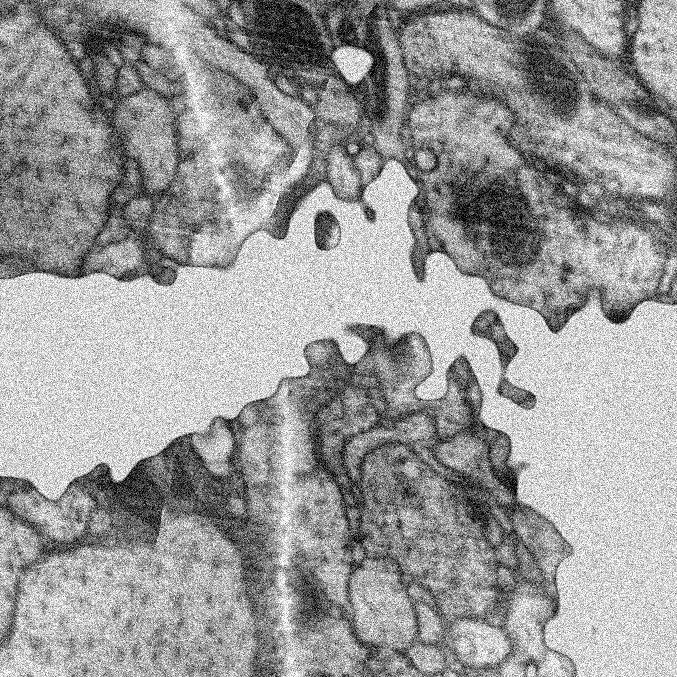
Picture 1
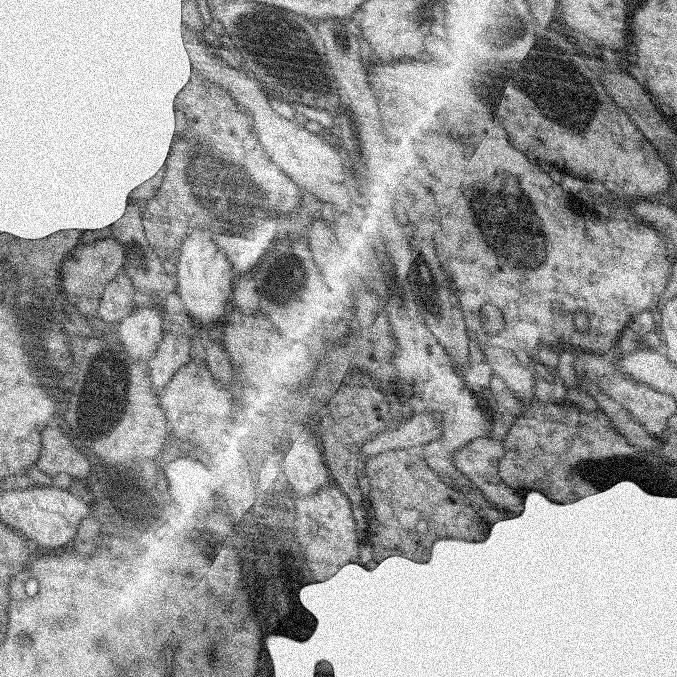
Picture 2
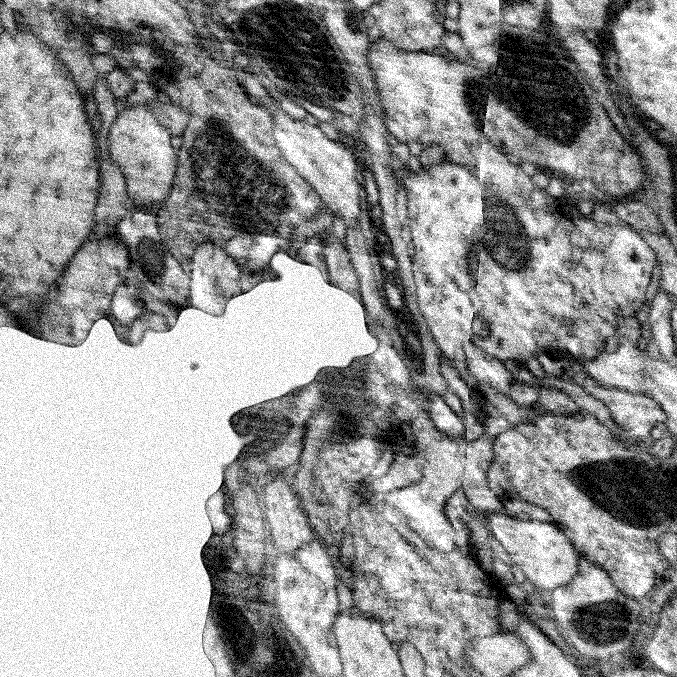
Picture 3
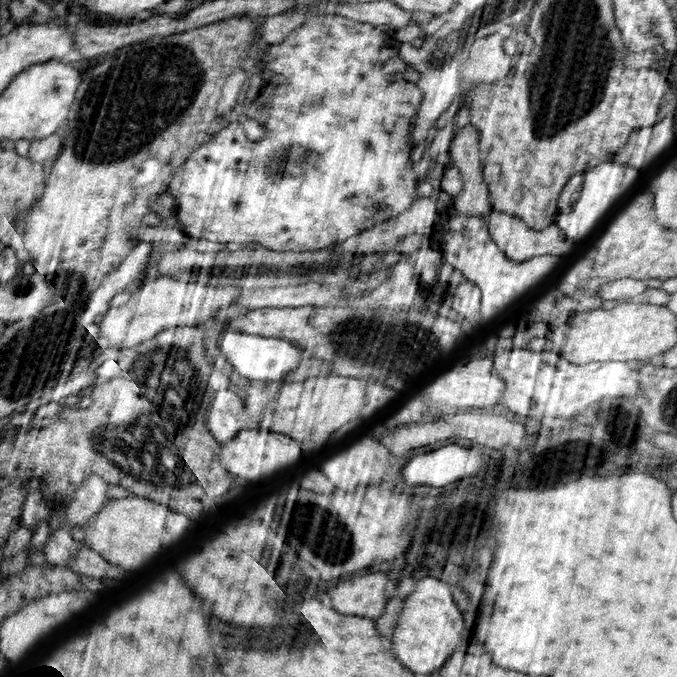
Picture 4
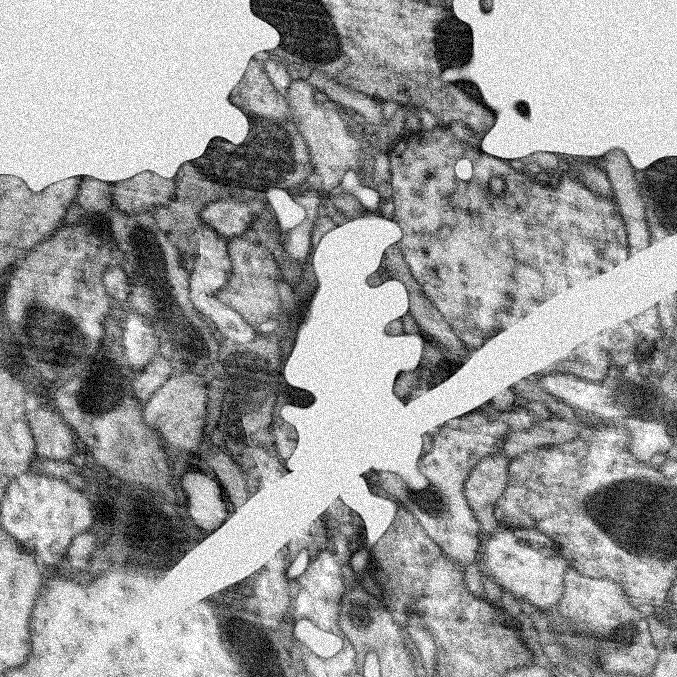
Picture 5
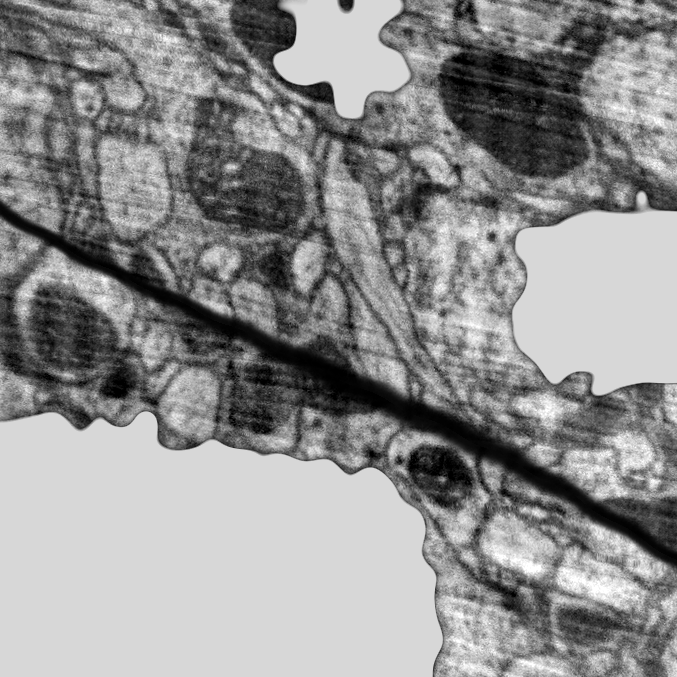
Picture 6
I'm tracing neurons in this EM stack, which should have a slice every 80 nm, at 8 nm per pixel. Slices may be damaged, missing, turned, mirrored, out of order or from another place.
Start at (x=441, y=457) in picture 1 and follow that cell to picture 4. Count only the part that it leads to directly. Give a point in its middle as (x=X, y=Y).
(x=513, y=235)

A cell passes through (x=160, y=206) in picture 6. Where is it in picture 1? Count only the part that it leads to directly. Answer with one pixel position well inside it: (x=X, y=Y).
(x=147, y=123)

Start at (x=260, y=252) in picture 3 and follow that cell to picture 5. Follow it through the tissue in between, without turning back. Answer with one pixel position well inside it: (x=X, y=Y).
(x=231, y=219)

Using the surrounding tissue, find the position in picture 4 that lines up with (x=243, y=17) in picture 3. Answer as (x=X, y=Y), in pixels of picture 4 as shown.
(x=4, y=391)

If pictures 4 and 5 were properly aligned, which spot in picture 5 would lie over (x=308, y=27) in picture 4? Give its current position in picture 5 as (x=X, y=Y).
(x=613, y=222)

